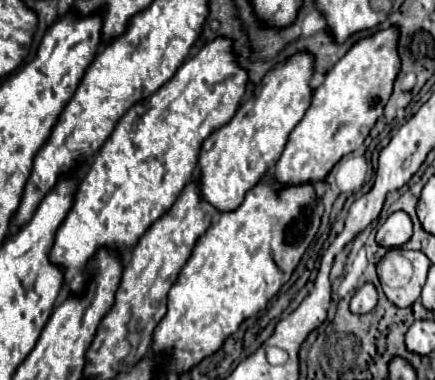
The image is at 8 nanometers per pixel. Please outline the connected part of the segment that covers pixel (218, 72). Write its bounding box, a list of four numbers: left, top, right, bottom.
[51,36,249,294]

